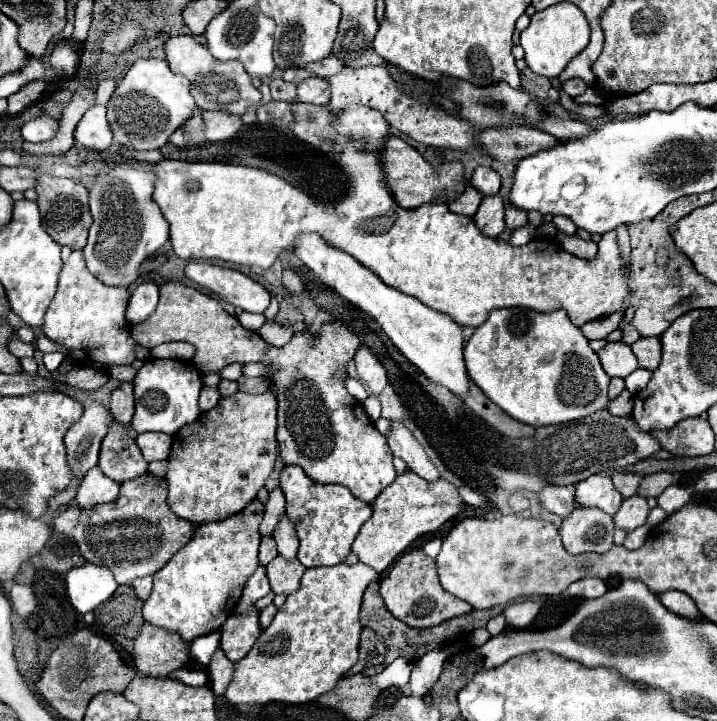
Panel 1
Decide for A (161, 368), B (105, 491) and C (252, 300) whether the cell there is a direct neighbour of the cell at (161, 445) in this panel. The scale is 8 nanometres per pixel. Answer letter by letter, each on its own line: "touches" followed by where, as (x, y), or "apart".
A: touches (156, 431)
B: apart
C: apart

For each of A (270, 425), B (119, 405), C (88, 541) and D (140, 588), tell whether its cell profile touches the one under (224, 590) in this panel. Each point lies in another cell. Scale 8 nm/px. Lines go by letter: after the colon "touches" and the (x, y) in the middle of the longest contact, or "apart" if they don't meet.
A: touches (230, 515)
B: apart
C: touches (177, 550)
D: touches (151, 589)

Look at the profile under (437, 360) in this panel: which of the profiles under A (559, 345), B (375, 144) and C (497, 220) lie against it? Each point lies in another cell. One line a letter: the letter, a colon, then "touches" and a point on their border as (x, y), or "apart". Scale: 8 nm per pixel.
A: touches (464, 362)
B: touches (377, 276)
C: apart

